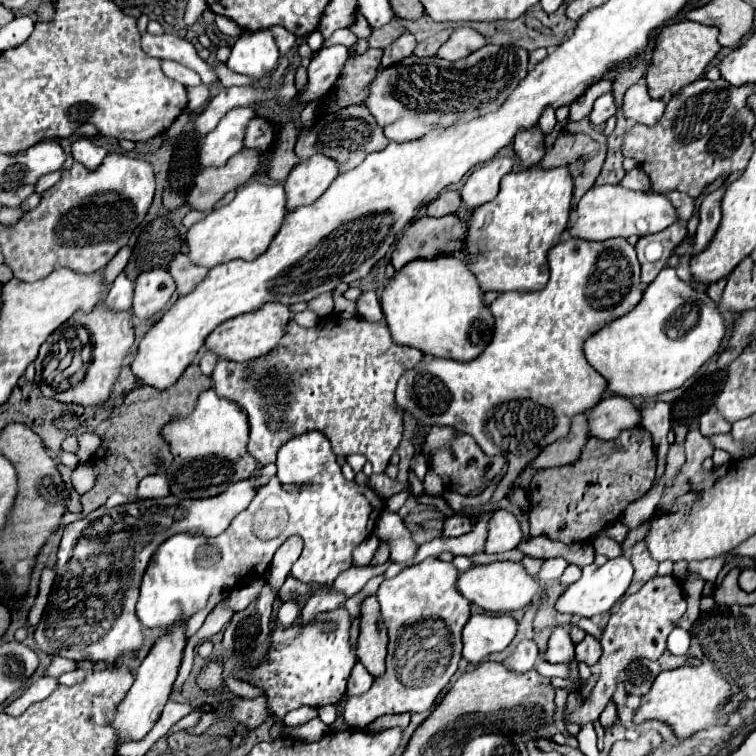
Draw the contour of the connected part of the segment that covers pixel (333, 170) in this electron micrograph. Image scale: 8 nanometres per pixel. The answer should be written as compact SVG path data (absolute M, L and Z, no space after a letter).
M320 153L298 163L284 181L286 209L294 211L296 207L314 203L330 187L336 175L338 175L336 161Z

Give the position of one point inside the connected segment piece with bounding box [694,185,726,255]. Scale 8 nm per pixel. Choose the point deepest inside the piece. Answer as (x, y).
(710, 207)

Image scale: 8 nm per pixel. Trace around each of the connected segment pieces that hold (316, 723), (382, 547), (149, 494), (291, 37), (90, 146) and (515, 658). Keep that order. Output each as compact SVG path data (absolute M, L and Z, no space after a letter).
M314 717L312 721L296 727L296 729L290 729L286 727L284 729L284 735L290 735L290 737L296 737L296 739L302 739L302 741L316 741L320 739L324 733L328 731L328 725L324 725L320 721L320 717Z
M380 541L380 545L378 545L378 549L376 549L370 565L382 565L382 563L388 561L388 557L390 557L390 547L388 547L386 541Z
M148 475L140 481L136 495L140 499L156 499L156 497L168 497L170 489L168 489L168 481L164 475Z
M272 27L272 33L274 33L274 37L276 37L276 43L278 43L280 53L290 51L290 49L296 45L296 41L298 41L298 37L296 37L292 31L284 29L284 27Z
M82 137L72 143L72 157L76 161L80 161L82 165L86 165L88 169L96 169L102 163L102 159L106 157L106 149L92 143L90 139Z
M520 641L514 649L514 653L504 661L506 669L514 673L526 673L530 671L538 661L538 647L534 641Z

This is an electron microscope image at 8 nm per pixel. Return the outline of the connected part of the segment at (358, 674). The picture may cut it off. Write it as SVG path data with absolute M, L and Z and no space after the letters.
M356 661L352 675L348 679L348 695L360 695L360 693L368 691L372 687L372 681L374 681L374 677L366 671L366 667L360 661Z

